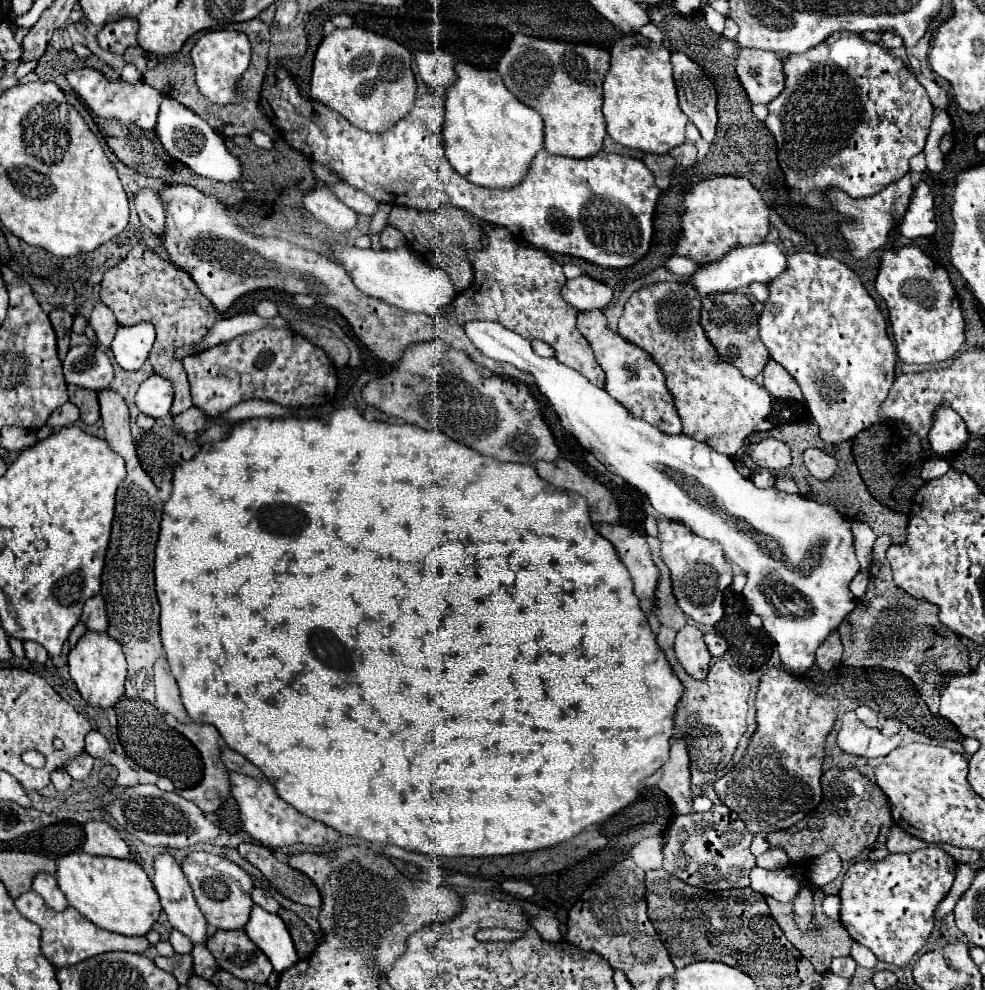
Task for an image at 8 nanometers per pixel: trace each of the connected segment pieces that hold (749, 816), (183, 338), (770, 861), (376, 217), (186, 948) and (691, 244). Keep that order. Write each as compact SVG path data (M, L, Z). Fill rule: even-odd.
M771 669L761 677L755 705L759 727L747 755L735 771L715 783L715 791L721 803L735 811L751 833L769 835L791 827L819 805L823 743L841 703L833 697L815 695L783 669Z
M137 245L121 263L117 263L113 269L105 273L101 281L101 299L115 313L121 325L133 325L139 321L151 321L155 325L157 339L151 349L149 361L155 373L171 379L175 385L171 415L175 417L193 407L185 371L181 367L181 361L173 359L173 353L181 345L199 343L217 319L217 311L197 289L195 281L183 269L175 267L171 261L159 259L149 247Z
M771 847L757 859L757 865L765 867L765 869L777 869L777 867L785 867L787 861L789 861L789 857L787 857L787 853L783 849Z
M387 203L378 204L378 210L372 217L370 225L371 230L369 236L373 234L379 234L383 230L383 228L387 223L387 219L392 207L393 207L392 204L387 204Z
M175 929L171 931L171 939L169 939L169 941L171 941L175 953L179 953L179 955L187 955L187 953L191 953L191 949L193 949L191 939L187 939L183 933L177 933Z
M713 177L691 185L691 191L685 195L685 213L679 217L681 221L681 239L677 243L675 253L691 257L699 265L707 265L711 261L721 259L729 249L737 245L753 245L763 243L769 233L769 205L763 201L761 193L749 183L749 179L741 177Z

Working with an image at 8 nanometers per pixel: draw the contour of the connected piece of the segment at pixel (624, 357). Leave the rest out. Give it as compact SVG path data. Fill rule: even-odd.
M599 309L579 313L577 315L577 329L591 343L591 347L595 351L595 359L607 375L605 391L613 399L617 399L629 413L659 427L663 433L667 433L667 435L681 433L681 419L679 419L677 409L673 405L673 397L671 397L669 389L665 387L663 373L647 353L643 349L631 345L629 341L625 341L619 333L613 333L607 327L603 311L599 311Z

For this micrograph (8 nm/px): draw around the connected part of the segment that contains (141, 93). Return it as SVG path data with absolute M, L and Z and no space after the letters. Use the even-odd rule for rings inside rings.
M84 68L81 71L83 72L69 72L67 81L75 89L75 93L85 101L85 105L91 109L91 113L95 113L97 117L103 117L103 119L121 121L125 125L137 123L143 131L151 131L155 127L159 103L163 99L163 95L157 89L153 89L147 83L137 83L137 85L129 85L125 81L113 83L103 73L93 68Z

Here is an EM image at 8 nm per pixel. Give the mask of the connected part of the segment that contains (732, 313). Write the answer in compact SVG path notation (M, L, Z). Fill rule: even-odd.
M713 293L713 297L703 299L701 309L701 325L711 339L711 343L717 347L723 361L735 365L745 377L755 379L767 365L769 351L759 339L759 327L757 327L759 315L753 311L753 303L743 293Z

